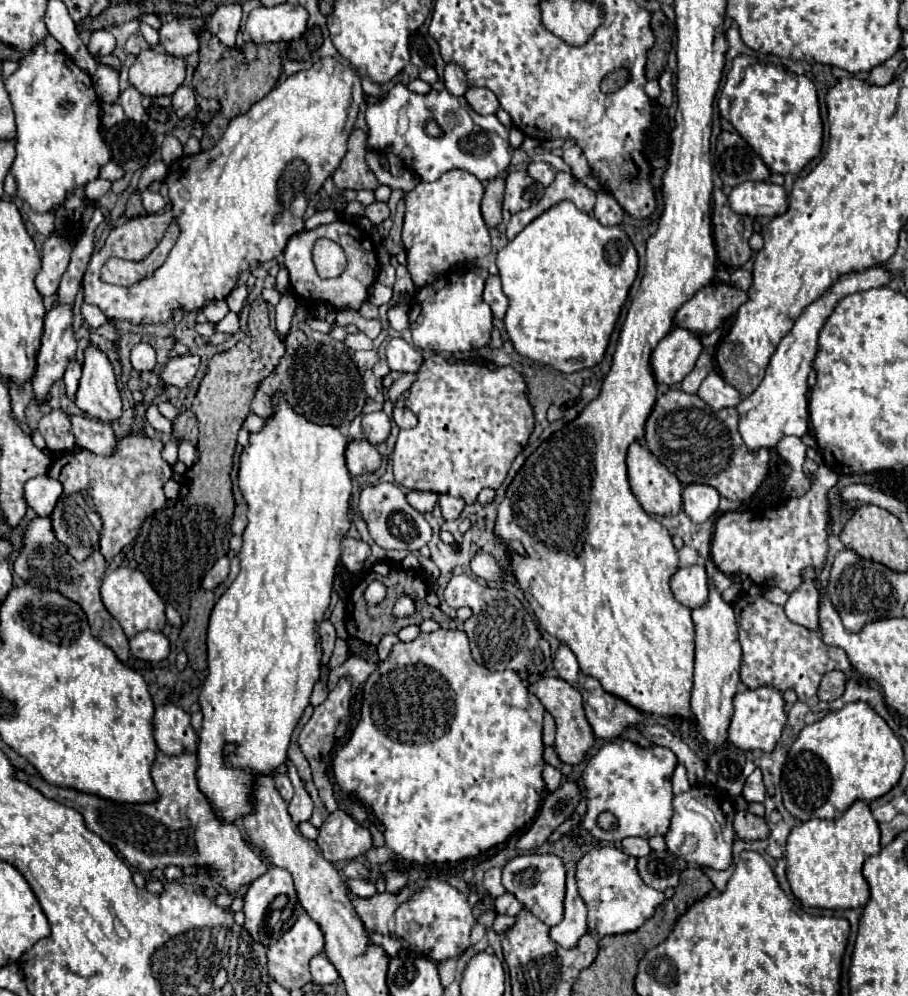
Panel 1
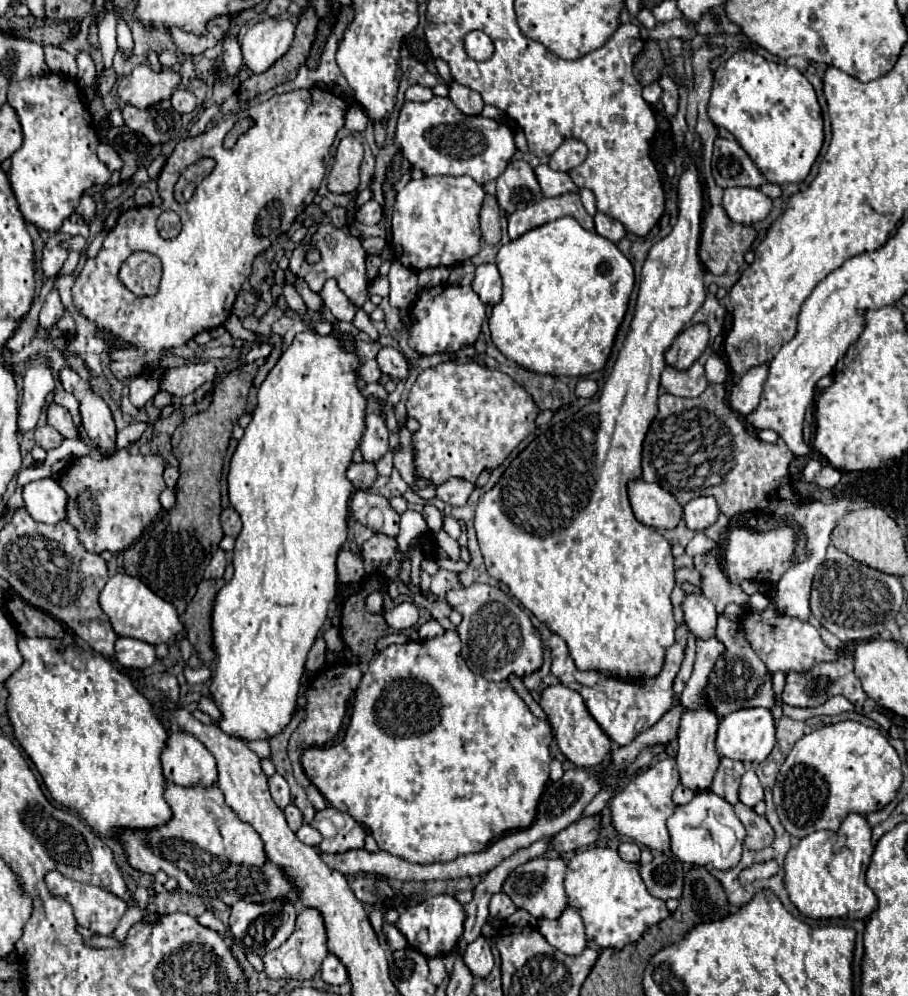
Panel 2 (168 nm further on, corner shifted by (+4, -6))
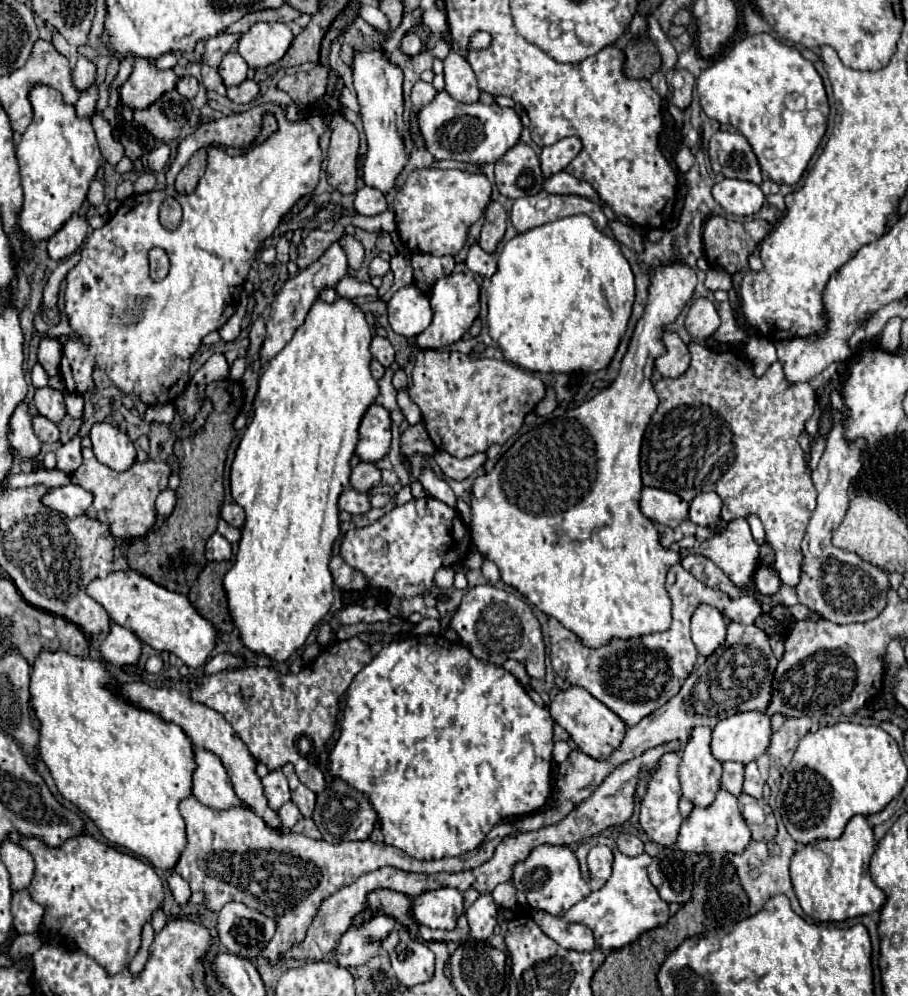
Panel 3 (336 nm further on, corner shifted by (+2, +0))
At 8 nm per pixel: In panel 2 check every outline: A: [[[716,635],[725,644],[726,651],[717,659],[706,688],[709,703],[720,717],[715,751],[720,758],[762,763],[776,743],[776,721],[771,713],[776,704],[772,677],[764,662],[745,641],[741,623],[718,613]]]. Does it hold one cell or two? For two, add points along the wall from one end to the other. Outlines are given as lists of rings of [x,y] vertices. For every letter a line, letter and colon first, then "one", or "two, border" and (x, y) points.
A: two, border (770, 709), (762, 706), (740, 707), (720, 717)

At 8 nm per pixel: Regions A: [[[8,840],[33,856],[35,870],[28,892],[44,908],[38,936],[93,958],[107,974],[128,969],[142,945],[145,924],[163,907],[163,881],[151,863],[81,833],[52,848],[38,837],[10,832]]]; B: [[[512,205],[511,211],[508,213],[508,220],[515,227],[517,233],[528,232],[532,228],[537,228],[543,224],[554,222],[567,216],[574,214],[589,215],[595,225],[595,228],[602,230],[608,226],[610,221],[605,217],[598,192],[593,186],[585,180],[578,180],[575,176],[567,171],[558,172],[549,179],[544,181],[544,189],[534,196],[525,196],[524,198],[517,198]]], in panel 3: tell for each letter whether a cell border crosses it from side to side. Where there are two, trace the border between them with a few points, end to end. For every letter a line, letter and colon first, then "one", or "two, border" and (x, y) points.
A: one
B: two, border (543, 189), (552, 193), (580, 195), (600, 205)

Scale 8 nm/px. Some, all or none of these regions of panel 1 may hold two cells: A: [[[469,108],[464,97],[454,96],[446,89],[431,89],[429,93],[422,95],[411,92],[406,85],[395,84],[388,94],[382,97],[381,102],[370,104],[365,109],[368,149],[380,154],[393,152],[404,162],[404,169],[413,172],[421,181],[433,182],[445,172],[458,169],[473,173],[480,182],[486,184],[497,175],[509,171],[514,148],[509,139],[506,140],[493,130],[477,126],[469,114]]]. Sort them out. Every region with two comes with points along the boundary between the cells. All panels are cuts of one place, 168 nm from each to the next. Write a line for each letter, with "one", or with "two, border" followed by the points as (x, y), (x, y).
A: one

